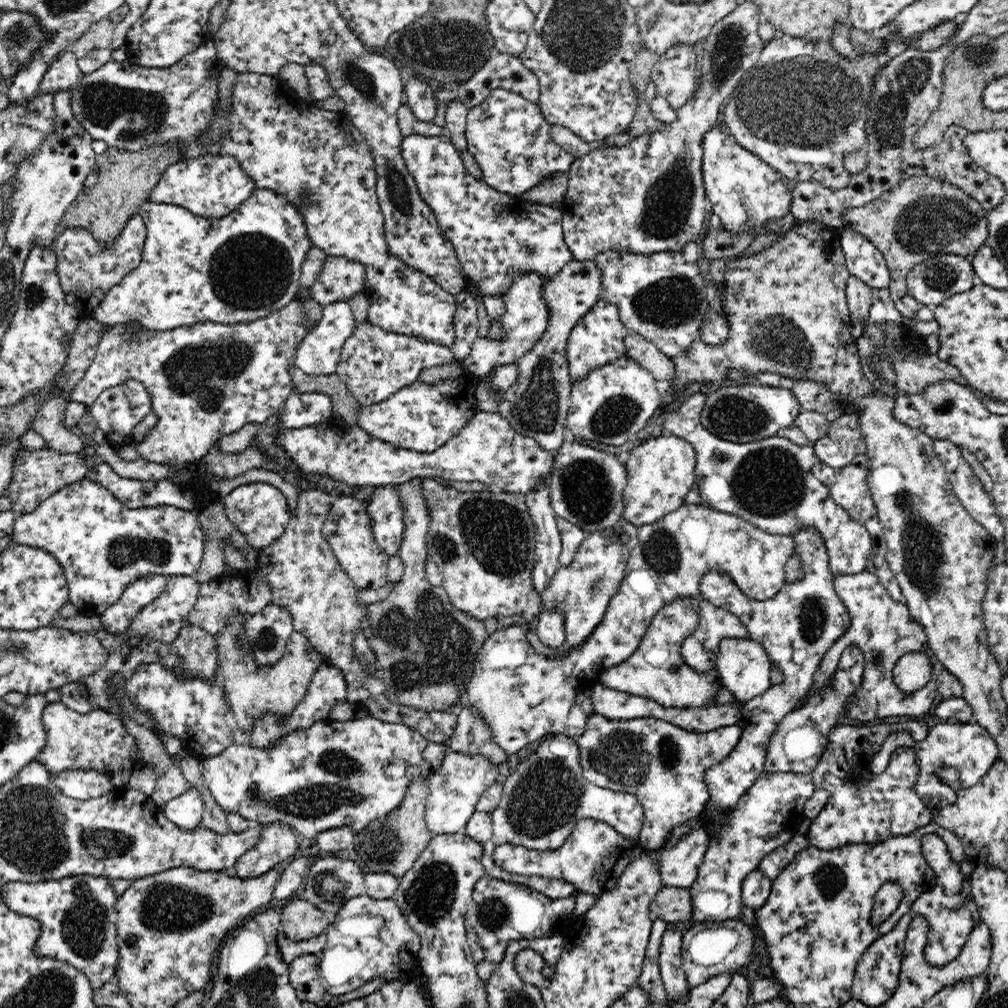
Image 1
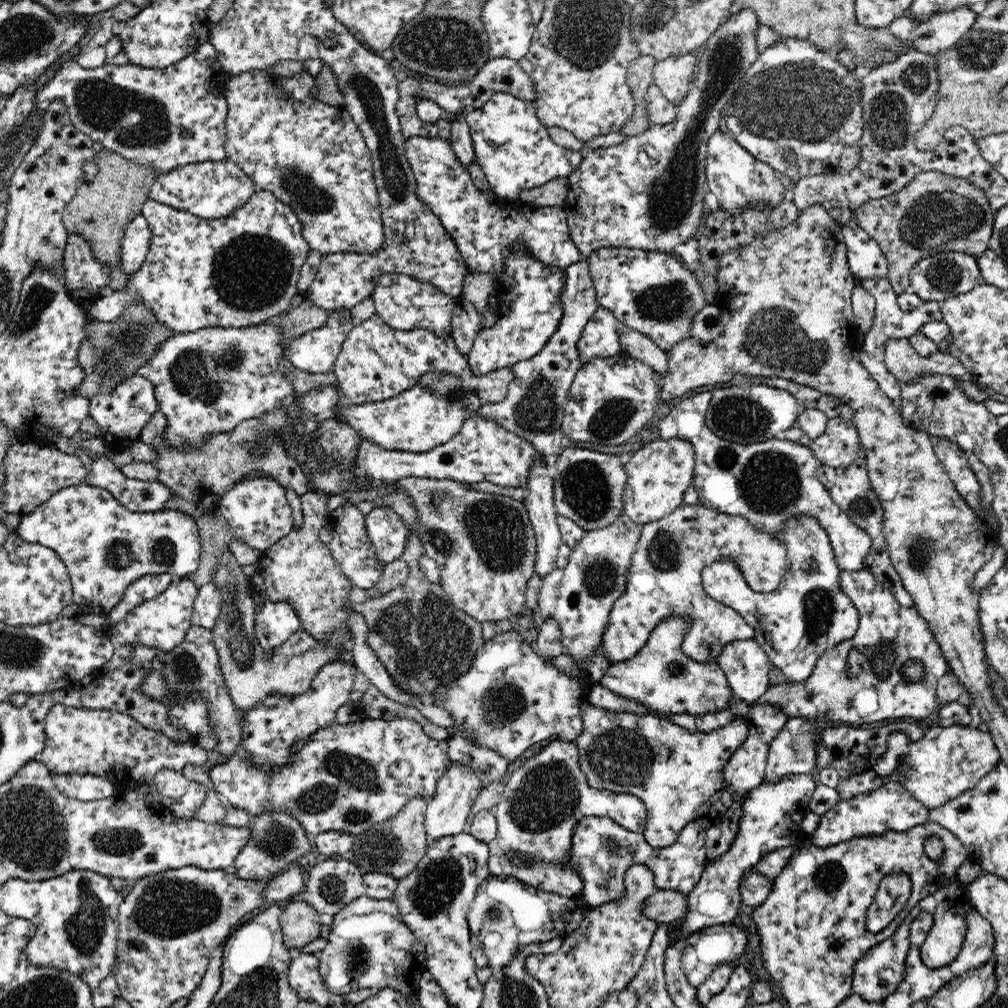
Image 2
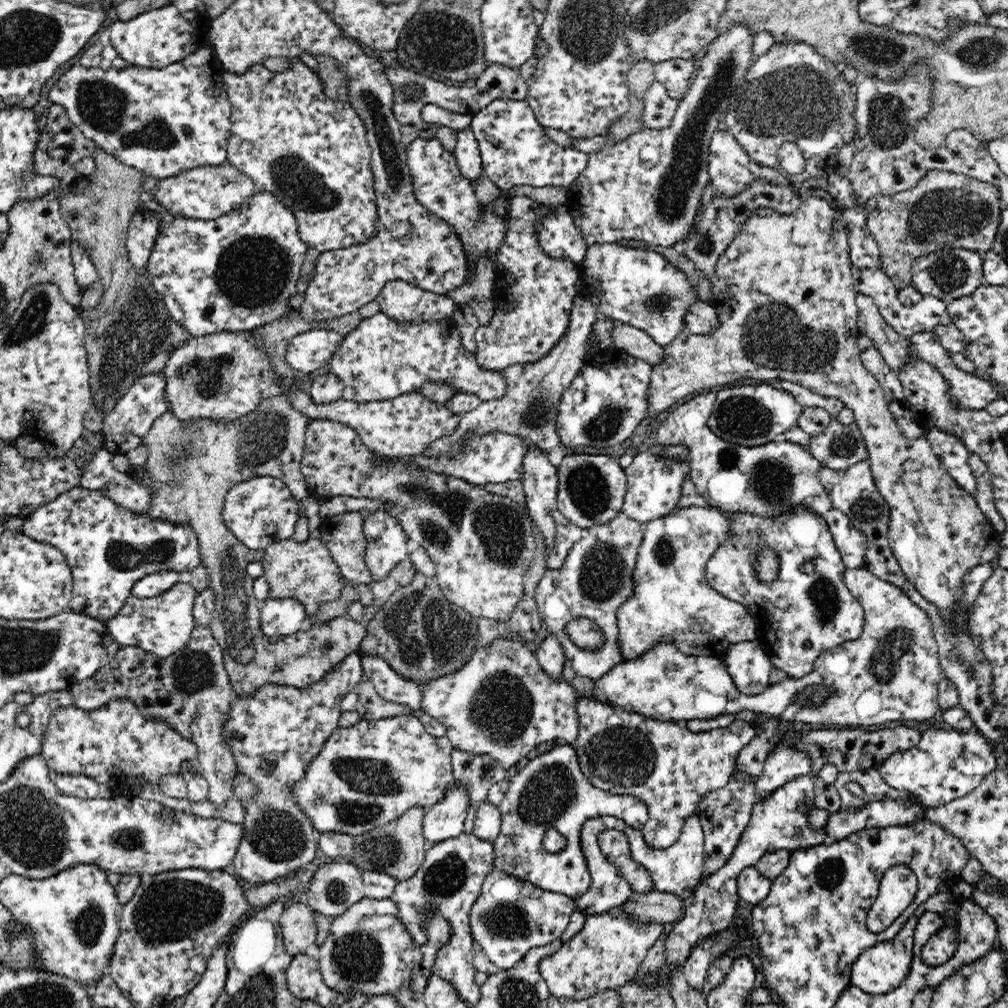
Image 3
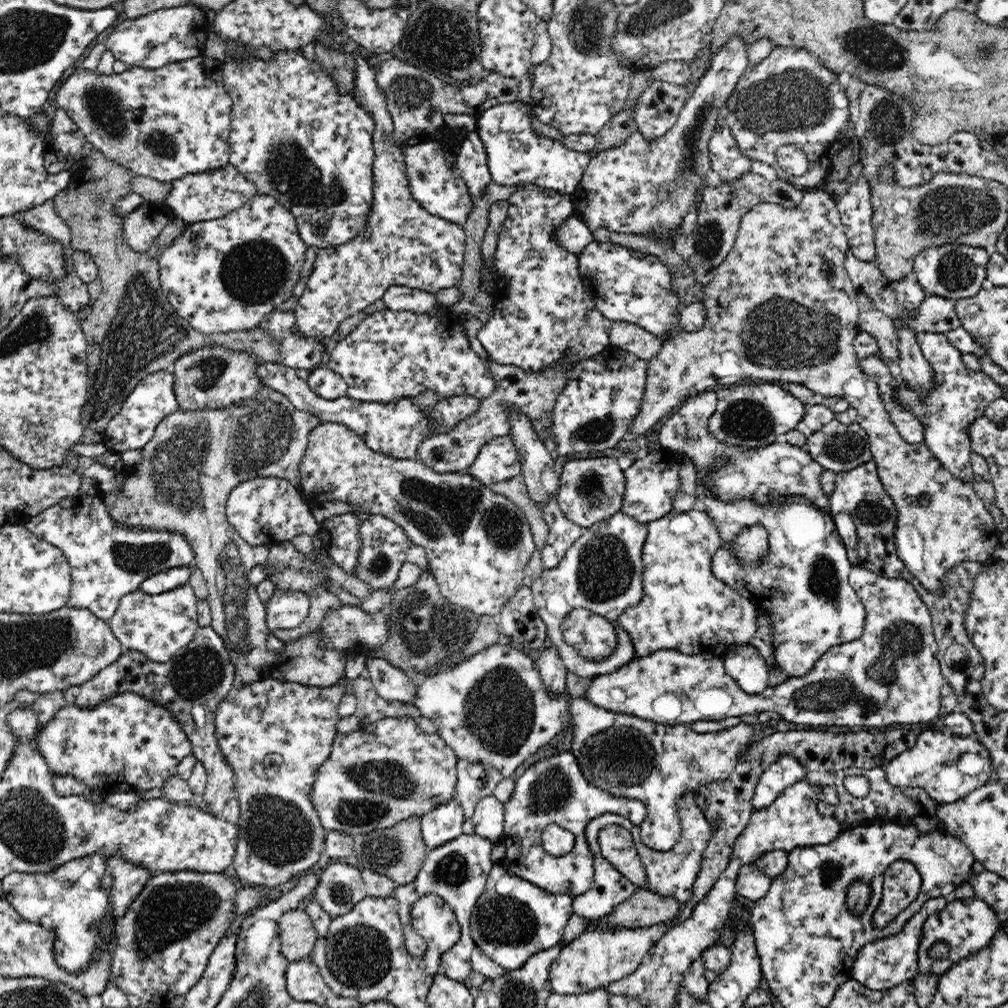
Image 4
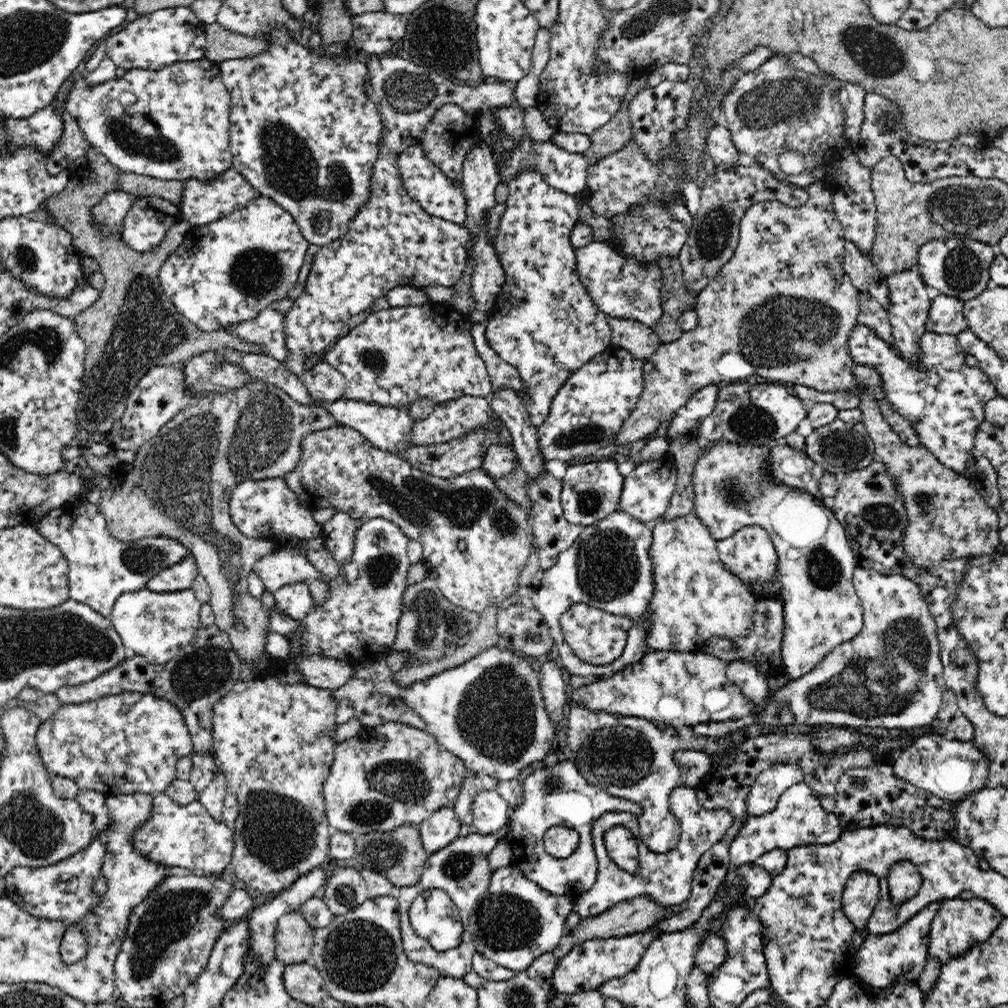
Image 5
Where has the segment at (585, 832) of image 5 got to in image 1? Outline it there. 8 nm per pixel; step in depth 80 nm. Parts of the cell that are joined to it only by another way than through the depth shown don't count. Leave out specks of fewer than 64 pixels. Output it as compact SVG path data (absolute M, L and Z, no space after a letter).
M555 733L546 738L525 760L520 760L502 783L502 794L498 806L490 813L492 838L482 843L484 874L498 880L530 887L558 900L577 894L570 883L542 877L524 877L510 874L496 866L492 860L494 848L502 844L517 844L532 850L556 850L570 836L577 821L594 819L616 829L626 839L637 838L642 828L644 815L642 805L633 794L614 792L592 784L583 774L579 761L579 746L574 737Z

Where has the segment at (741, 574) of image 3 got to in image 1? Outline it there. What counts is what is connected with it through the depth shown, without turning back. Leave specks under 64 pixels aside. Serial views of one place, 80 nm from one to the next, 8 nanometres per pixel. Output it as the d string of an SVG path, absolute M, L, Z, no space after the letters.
M808 528L798 532L793 539L805 573L801 579L783 584L782 590L768 600L750 599L726 573L714 571L701 578L699 587L703 597L714 606L734 613L747 629L748 638L765 648L771 662L780 666L785 678L784 682L772 685L766 694L759 694L742 704L741 714L736 722L741 732L738 744L724 760L704 773L704 783L708 787L708 802L703 811L706 815L731 810L742 798L746 788L754 784L756 776L762 774L765 770L768 743L778 724L811 690L814 673L825 653L830 650L834 640L844 635L850 627L851 618L846 605L838 599L832 586L835 578L830 573L828 554L822 537L813 528Z

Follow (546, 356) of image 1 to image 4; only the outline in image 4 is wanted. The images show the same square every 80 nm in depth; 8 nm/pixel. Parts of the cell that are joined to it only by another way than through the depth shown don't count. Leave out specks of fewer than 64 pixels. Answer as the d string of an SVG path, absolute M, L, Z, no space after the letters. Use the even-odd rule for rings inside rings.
M565 353L558 362L550 364L542 370L536 370L536 372L528 372L518 366L488 364L497 389L488 398L481 400L478 409L470 416L466 416L464 420L460 420L452 430L426 439L417 450L415 458L432 468L434 472L458 473L458 470L464 470L474 462L474 456L478 454L478 448L482 444L490 442L496 436L509 434L509 418L512 413L526 415L534 427L534 433L542 442L551 440L551 412L558 395L569 382L573 368L579 362L580 360L573 358L573 353ZM560 361L562 364L559 364Z

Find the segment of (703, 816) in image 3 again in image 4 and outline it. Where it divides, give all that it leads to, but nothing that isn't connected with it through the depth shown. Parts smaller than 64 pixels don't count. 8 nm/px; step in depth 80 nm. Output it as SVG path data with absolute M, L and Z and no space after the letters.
M902 728L884 729L876 733L870 733L864 730L852 732L845 729L843 732L832 733L829 731L810 730L792 730L778 732L766 736L758 742L751 743L739 758L738 765L734 772L727 778L724 784L711 785L707 791L701 791L695 794L695 801L701 808L702 815L706 821L712 825L712 834L710 840L702 852L702 862L698 876L693 884L693 893L691 899L683 904L674 922L668 922L668 926L676 922L682 922L690 916L692 908L702 900L702 896L714 886L714 880L718 880L721 872L726 870L730 860L734 843L742 831L750 822L755 806L752 804L752 797L755 793L755 786L762 772L773 764L780 754L788 754L800 760L806 767L807 777L813 789L818 793L818 802L826 802L832 806L839 803L839 794L834 784L834 776L839 771L846 768L864 768L872 769L875 767L885 768L889 764L890 758L898 756L901 752L911 749L917 741L917 735Z

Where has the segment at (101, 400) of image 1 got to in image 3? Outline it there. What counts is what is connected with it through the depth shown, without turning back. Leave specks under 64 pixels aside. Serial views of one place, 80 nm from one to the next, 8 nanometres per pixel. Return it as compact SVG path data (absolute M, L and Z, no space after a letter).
M146 374L136 378L134 384L120 396L112 410L102 410L103 446L113 454L127 453L132 448L143 444L144 436L148 434L150 426L156 418L168 412L168 401L164 397L166 381L162 375Z

